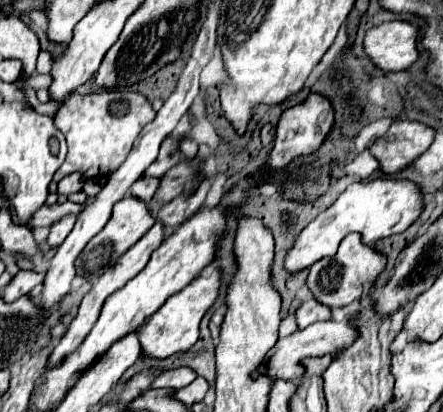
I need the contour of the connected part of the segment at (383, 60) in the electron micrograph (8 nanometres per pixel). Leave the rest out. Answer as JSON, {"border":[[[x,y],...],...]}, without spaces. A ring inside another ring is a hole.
{"border":[[[412,21],[382,23],[366,33],[364,45],[372,61],[384,71],[404,71],[418,61],[420,27]]]}

